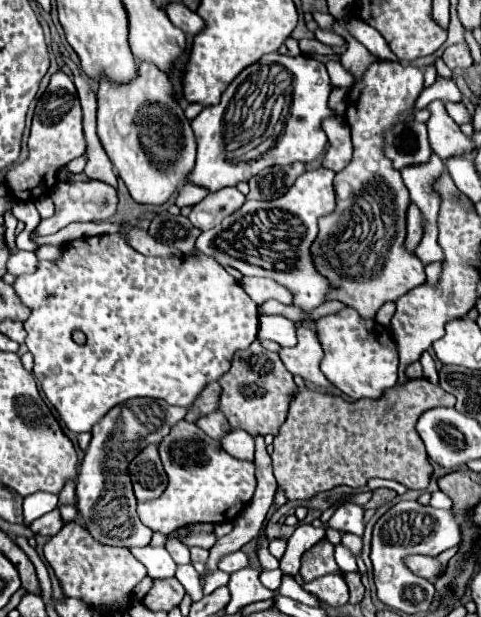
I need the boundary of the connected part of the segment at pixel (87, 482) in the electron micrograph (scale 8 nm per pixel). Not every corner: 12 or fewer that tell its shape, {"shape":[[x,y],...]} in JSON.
{"shape":[[130,399],[92,427],[76,501],[102,545],[146,547],[128,465],[184,419]]}

